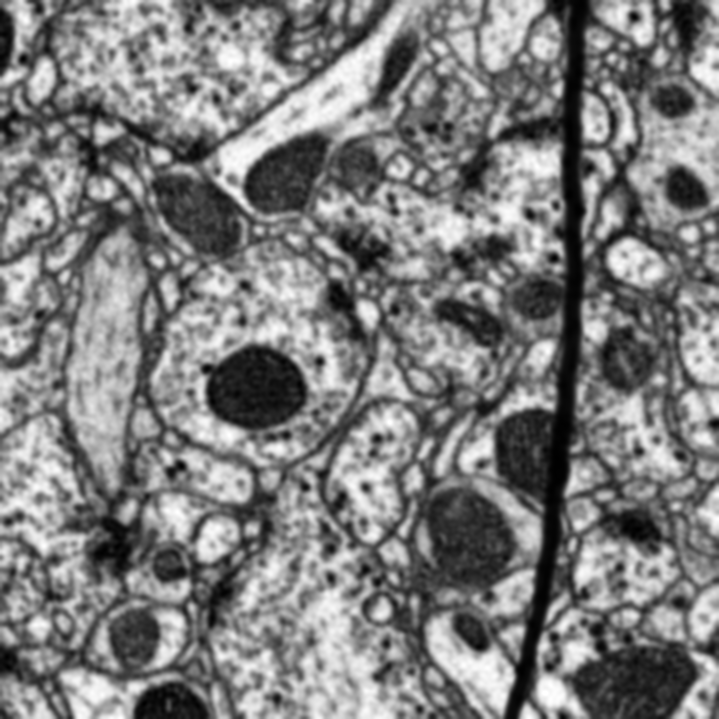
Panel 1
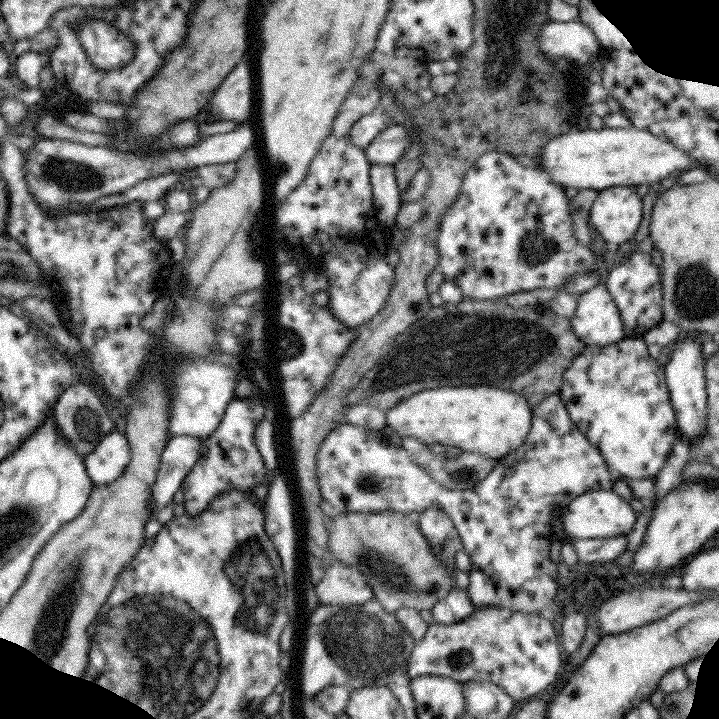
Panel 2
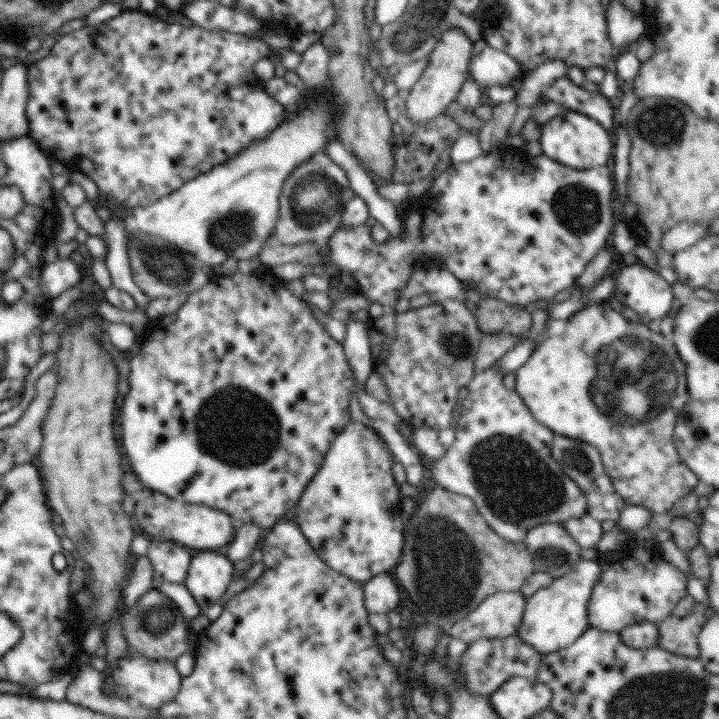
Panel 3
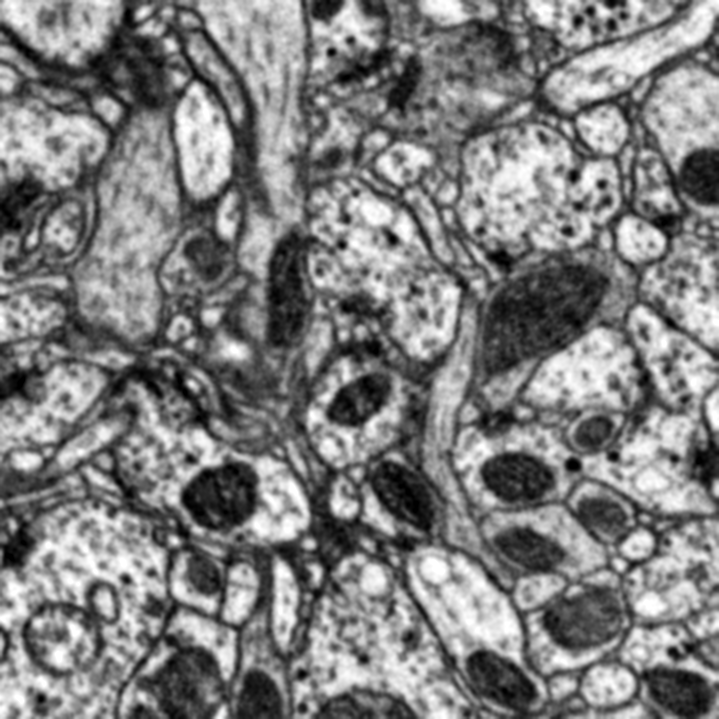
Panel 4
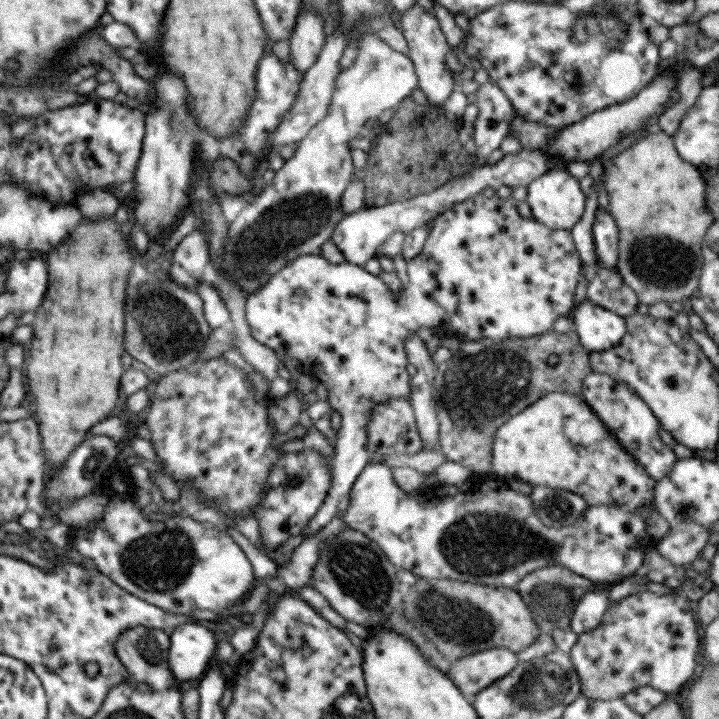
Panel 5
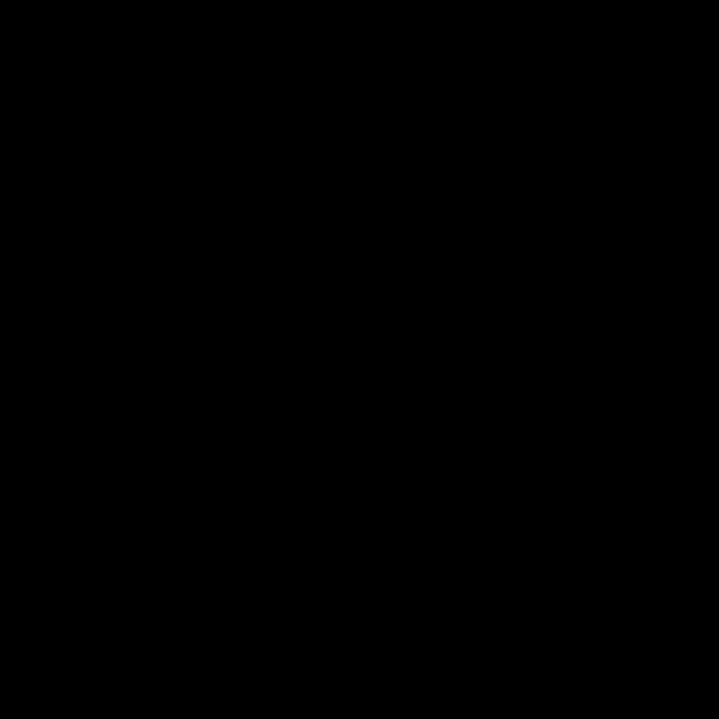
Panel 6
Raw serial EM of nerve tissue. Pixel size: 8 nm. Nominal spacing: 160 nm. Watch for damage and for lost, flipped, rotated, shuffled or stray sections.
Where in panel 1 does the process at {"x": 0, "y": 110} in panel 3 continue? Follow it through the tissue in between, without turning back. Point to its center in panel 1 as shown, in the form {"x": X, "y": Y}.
{"x": 40, "y": 86}

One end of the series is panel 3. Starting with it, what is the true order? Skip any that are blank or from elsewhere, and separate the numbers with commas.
3, 1, 5, 4, 2

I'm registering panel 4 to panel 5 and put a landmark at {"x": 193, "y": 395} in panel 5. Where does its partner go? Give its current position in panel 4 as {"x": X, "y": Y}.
{"x": 241, "y": 330}

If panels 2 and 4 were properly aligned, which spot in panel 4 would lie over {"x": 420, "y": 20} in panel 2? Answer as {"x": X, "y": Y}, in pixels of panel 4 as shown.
{"x": 350, "y": 44}

